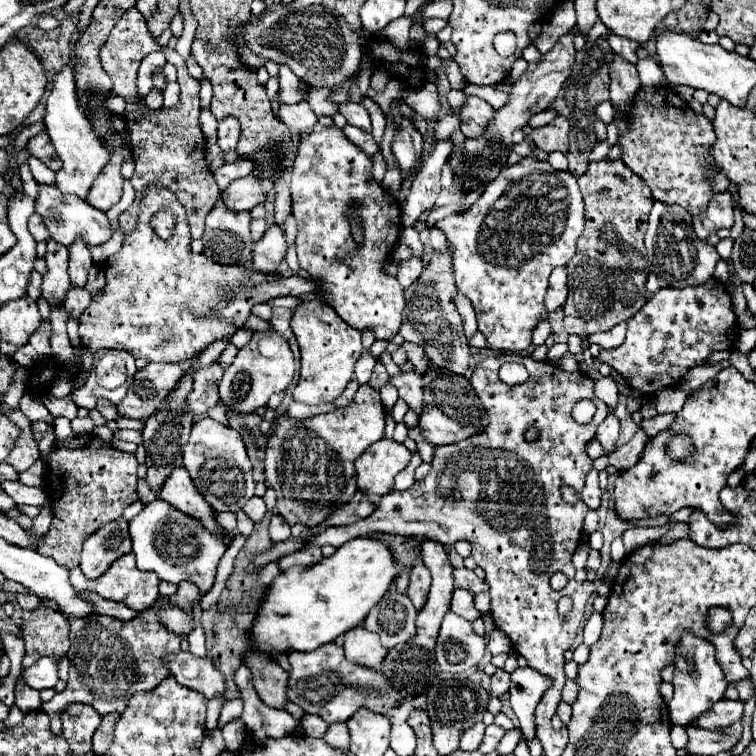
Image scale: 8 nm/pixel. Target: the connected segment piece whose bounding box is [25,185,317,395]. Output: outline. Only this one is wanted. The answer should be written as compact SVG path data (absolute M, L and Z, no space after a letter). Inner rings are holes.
M147 187L137 229L125 237L121 251L107 259L105 291L91 299L91 305L81 315L81 347L73 347L77 361L67 361L59 369L53 365L53 359L35 363L27 369L25 393L41 395L59 381L73 385L79 377L79 351L125 349L133 357L145 357L147 361L189 363L211 343L231 339L245 325L253 305L283 295L305 297L317 287L311 279L299 275L279 277L243 265L219 265L205 255L191 253L185 247L185 235L191 233L185 209L177 197L165 187ZM161 209L171 209L175 215L175 231L169 239L161 239L151 229L151 217Z

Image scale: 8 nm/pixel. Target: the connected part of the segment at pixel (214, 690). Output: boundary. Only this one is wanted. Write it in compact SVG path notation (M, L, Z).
M173 653L165 657L171 675L185 687L201 691L207 699L225 691L223 675L209 659L195 657L193 653Z

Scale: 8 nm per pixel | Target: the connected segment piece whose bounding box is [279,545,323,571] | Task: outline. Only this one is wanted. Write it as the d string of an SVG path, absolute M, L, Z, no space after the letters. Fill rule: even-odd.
M305 545L303 549L295 551L293 555L281 557L281 559L279 559L279 569L281 569L281 571L287 571L287 569L291 569L293 565L315 565L315 563L319 563L321 559L323 559L321 547Z

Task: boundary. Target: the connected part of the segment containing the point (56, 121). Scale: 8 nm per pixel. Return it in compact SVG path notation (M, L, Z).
M63 67L53 77L53 91L47 99L47 113L45 113L45 125L47 133L56 149L63 167L55 173L55 185L61 193L73 193L81 199L89 195L89 187L93 185L93 179L101 173L101 167L109 161L109 151L103 145L103 141L95 135L87 115L77 105L77 91L75 91L75 79L73 71L69 67Z

